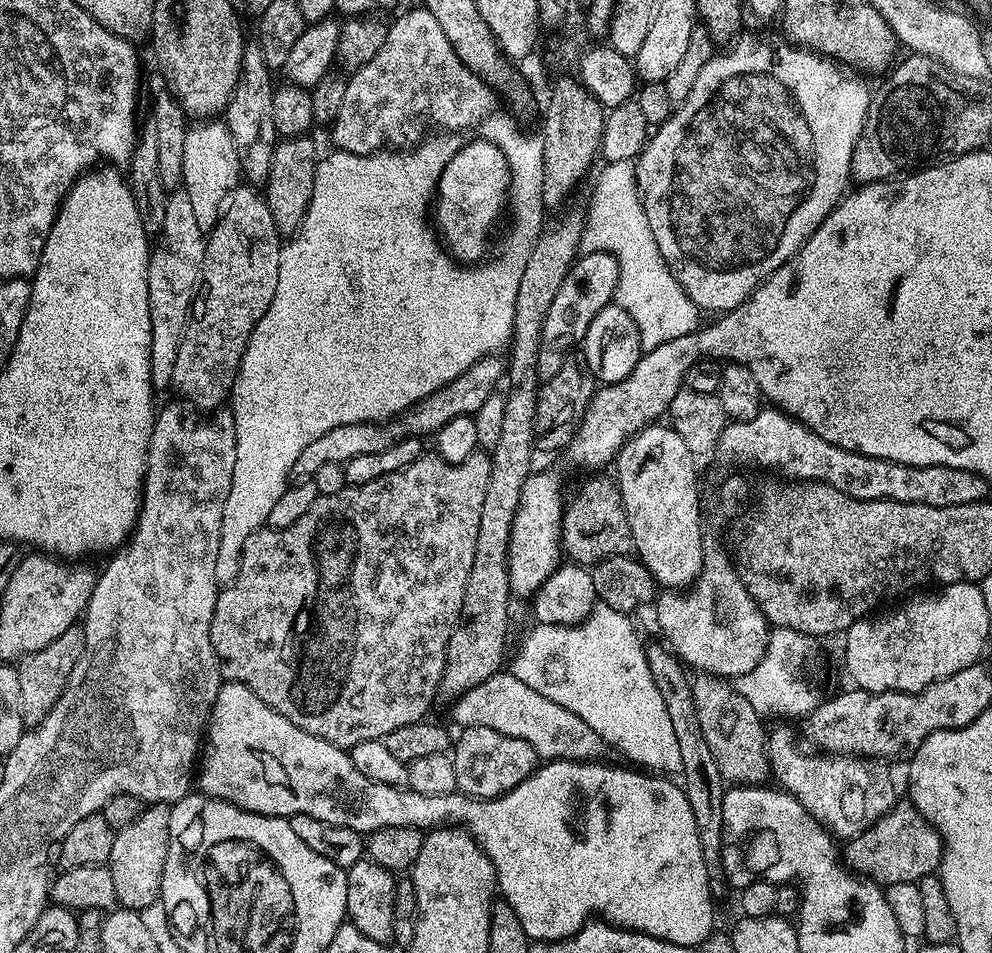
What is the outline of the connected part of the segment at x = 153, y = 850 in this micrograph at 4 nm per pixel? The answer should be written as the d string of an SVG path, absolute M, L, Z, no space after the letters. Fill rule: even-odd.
M148 804L136 821L116 832L106 867L110 870L110 878L114 878L114 894L119 907L143 910L159 901L166 858L173 851L171 813L172 809L167 804Z

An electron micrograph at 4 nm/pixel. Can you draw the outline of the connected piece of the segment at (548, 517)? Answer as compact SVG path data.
M540 472L529 476L524 483L522 498L518 502L518 514L514 514L514 526L508 543L508 569L513 597L531 598L554 574L562 563L560 531L564 521L566 496L560 493L560 484L552 472Z

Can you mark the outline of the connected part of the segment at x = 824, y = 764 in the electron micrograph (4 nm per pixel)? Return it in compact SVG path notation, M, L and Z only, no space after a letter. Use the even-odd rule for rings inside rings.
M780 722L776 729L769 731L766 736L768 749L768 766L773 781L783 791L789 792L814 819L823 824L833 837L847 842L862 834L878 818L882 818L898 802L896 796L896 784L888 773L889 765L879 759L870 756L837 756L825 754L819 750L812 752L800 752L796 745L796 736L792 733L791 723Z

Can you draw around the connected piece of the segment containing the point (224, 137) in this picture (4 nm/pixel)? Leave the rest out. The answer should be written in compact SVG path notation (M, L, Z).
M209 118L191 125L186 134L186 142L182 149L182 191L190 194L190 203L194 210L194 222L202 226L205 234L215 228L220 220L231 194L235 188L241 187L242 173L238 162L238 150L234 150L234 138L230 138L230 130L223 119Z

